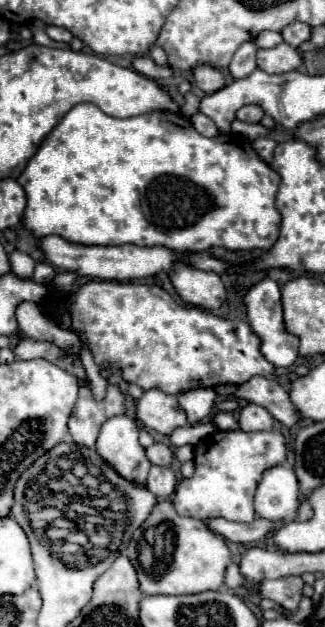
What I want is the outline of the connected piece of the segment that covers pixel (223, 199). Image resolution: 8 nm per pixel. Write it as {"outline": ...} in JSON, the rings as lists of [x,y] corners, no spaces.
{"outline":[[[77,104],[73,106],[61,122],[49,132],[49,136],[43,140],[39,146],[37,154],[29,160],[27,168],[23,174],[17,178],[19,184],[25,190],[27,196],[27,206],[23,212],[23,226],[35,236],[35,238],[45,238],[49,234],[57,234],[65,238],[71,244],[83,244],[83,246],[121,246],[121,244],[137,244],[137,246],[167,246],[179,252],[193,250],[193,252],[203,252],[213,246],[221,246],[227,250],[269,250],[277,236],[279,236],[279,222],[281,216],[275,210],[275,196],[281,178],[277,172],[267,166],[251,148],[251,142],[243,136],[217,136],[217,138],[205,138],[201,136],[189,120],[185,120],[179,114],[169,114],[169,112],[151,112],[151,114],[141,114],[133,118],[113,118],[101,112],[95,104]]]}

